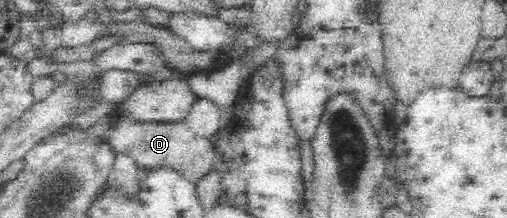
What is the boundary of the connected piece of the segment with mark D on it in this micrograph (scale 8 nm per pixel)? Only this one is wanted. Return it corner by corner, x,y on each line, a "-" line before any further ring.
125,117
114,127
108,140
119,154
127,155
142,172
171,168
195,186
213,170
214,149
211,142
193,135
185,121
145,121

